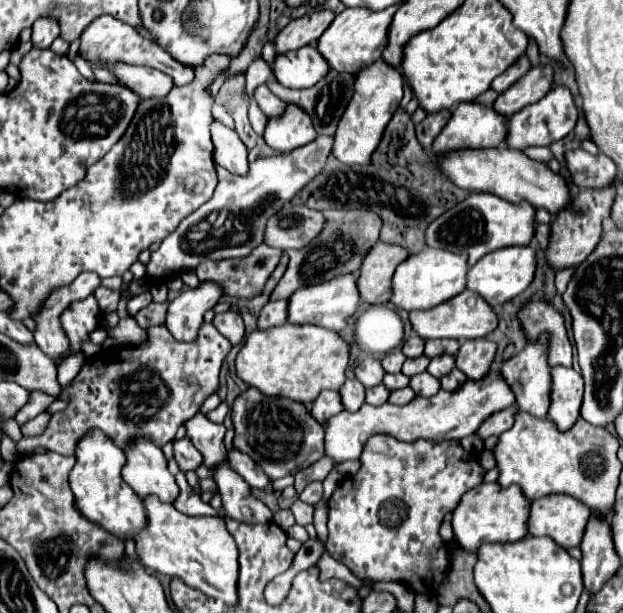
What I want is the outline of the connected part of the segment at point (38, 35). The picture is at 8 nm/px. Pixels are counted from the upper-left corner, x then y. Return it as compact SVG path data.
M40 17L38 21L34 21L32 29L34 29L32 31L34 47L40 47L40 49L50 47L50 43L60 35L60 25L52 17Z

